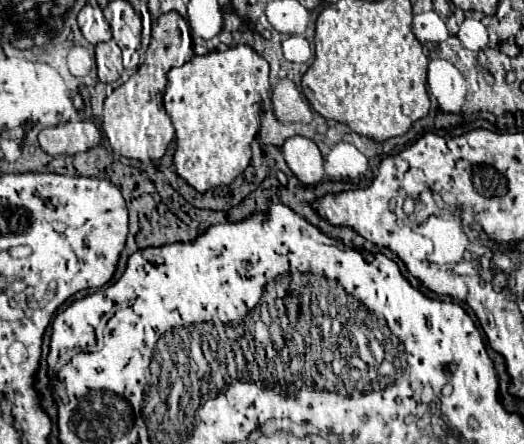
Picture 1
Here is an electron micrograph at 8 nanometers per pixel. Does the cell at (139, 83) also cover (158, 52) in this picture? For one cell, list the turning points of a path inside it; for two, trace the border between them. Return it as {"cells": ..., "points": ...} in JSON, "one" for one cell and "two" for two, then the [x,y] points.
{"cells":"one","points":[[157,85]]}

